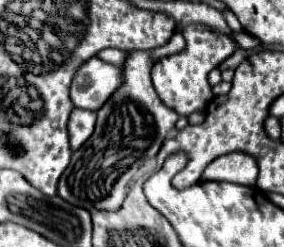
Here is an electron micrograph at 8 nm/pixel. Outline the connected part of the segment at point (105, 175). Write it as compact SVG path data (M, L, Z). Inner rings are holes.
M175 33L165 45L155 47L155 49L147 49L147 51L129 51L127 59L123 63L123 85L109 97L109 101L97 111L97 125L95 125L95 133L85 141L85 145L81 145L81 149L77 149L71 157L69 167L63 171L61 179L59 179L59 187L57 187L57 195L65 201L69 201L71 205L77 207L85 207L89 211L95 209L117 209L123 201L125 189L115 189L117 181L121 179L121 175L131 175L127 173L133 165L135 169L143 163L143 159L151 159L157 155L161 143L165 141L167 133L175 127L175 121L179 119L177 113L171 113L169 107L165 107L161 103L161 99L157 97L155 89L151 89L151 77L149 71L153 67L153 63L165 55L173 55L179 53L185 47L185 39L181 33Z

